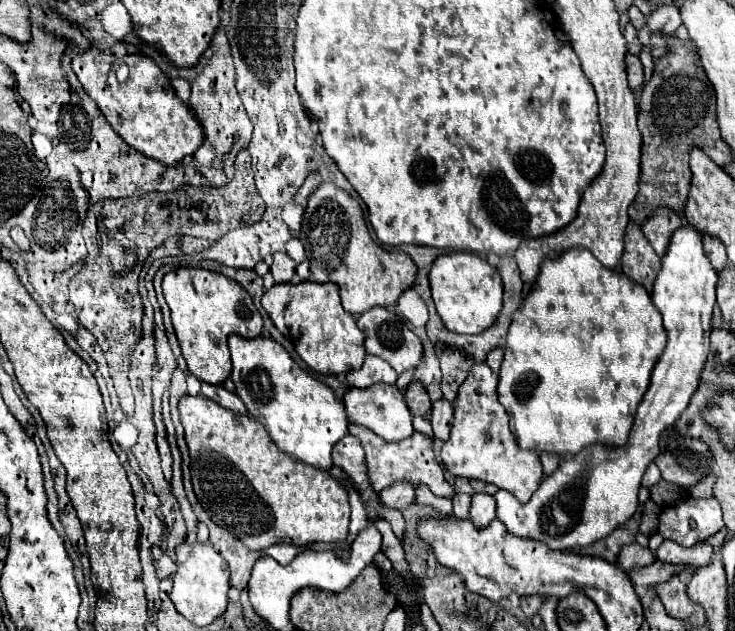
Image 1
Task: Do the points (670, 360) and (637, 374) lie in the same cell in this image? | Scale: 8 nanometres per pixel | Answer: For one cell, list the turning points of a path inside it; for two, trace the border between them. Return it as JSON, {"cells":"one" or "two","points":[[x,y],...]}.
{"cells":"two","points":[[635,414],[645,392],[649,389],[653,368],[656,368],[657,362],[667,345],[667,333],[662,322]]}

